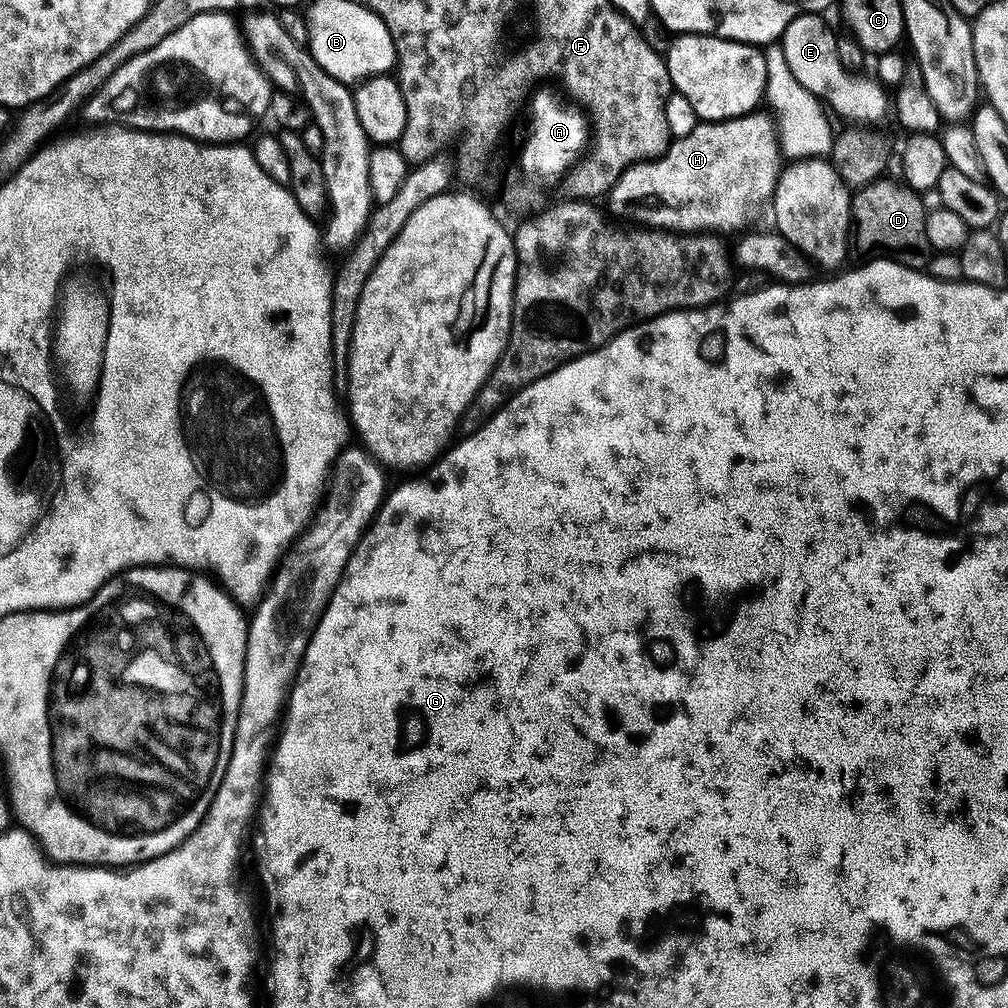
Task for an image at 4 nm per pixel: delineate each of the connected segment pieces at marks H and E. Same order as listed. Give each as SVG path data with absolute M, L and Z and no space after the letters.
M757 110L744 116L735 116L732 120L697 123L697 128L690 129L681 140L673 139L659 156L637 160L629 165L606 193L609 210L616 216L641 220L641 225L653 230L667 230L677 234L743 233L752 226L747 224L755 222L760 207L763 204L765 207L771 201L782 171L776 122L767 111L764 112Z
M804 12L786 26L780 35L778 46L786 58L786 66L790 66L794 78L802 82L810 94L823 102L833 113L837 112L842 119L856 126L874 126L884 115L890 112L890 96L885 85L877 82L871 75L855 76L855 71L845 67L838 58L835 49L837 35L831 32L829 21L823 15L814 12Z

